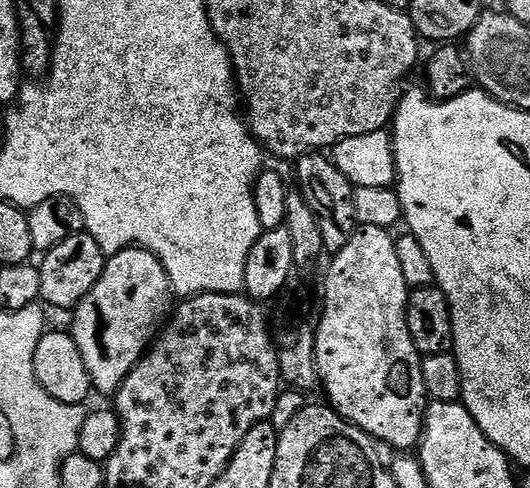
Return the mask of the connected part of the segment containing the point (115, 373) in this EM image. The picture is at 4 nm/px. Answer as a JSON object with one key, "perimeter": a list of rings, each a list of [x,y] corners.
{"perimeter":[[[130,247],[107,257],[102,278],[74,309],[70,334],[86,362],[97,393],[115,397],[122,382],[147,353],[173,311],[174,293],[162,262],[145,248]]]}

